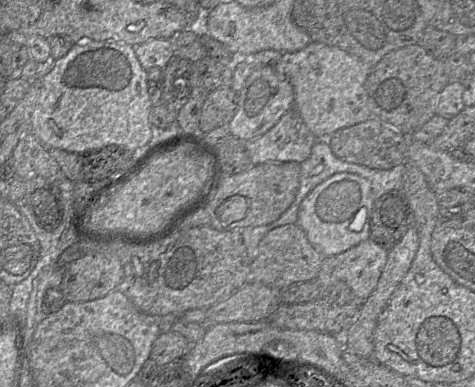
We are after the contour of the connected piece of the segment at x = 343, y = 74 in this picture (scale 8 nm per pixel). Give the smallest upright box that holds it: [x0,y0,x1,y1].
[274,42,373,140]

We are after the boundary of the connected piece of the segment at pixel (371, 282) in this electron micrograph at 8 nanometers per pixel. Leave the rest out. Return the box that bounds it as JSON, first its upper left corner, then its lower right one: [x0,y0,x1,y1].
[316,239,388,300]

